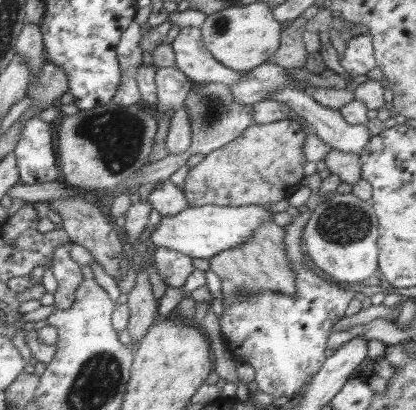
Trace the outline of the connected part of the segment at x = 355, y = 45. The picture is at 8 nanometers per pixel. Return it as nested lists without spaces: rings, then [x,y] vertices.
[[[370,34],[351,37],[345,45],[345,52],[339,55],[339,63],[351,76],[365,75],[376,66]]]

